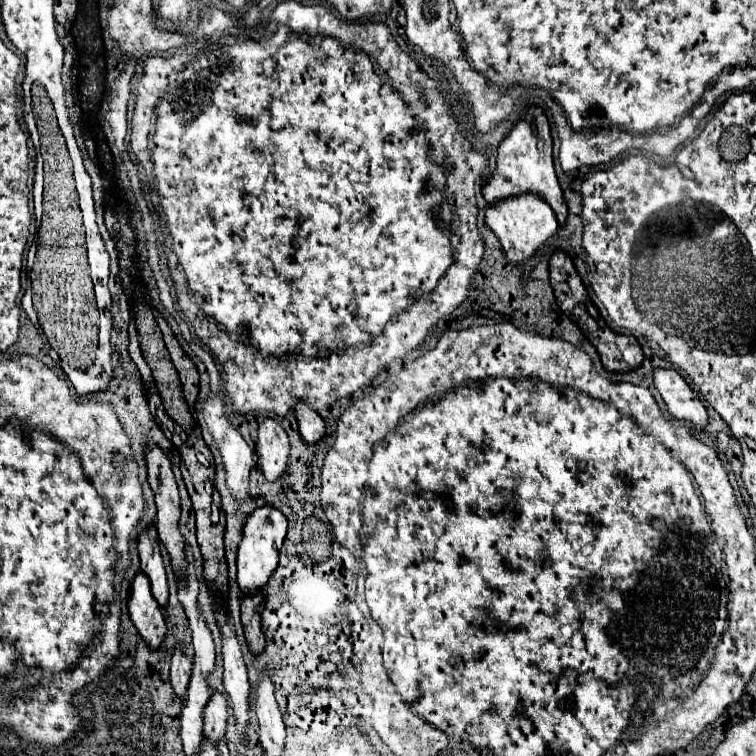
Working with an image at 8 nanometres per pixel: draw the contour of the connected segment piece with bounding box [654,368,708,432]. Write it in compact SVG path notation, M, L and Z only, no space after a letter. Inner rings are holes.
M672 368L654 370L654 386L658 388L668 412L674 418L692 422L692 426L700 432L706 428L708 412L704 404L676 370Z

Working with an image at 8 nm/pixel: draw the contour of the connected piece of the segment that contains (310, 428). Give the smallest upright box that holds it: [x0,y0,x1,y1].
[296,402,326,444]

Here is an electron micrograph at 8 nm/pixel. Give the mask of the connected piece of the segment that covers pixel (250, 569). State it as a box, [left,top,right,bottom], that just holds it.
[238,504,288,594]

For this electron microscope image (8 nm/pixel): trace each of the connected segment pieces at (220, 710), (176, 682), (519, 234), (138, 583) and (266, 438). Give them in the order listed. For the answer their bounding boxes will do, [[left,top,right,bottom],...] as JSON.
[[204,690,226,742],[170,644,192,696],[486,194,558,264],[128,572,166,648],[258,418,288,480]]

